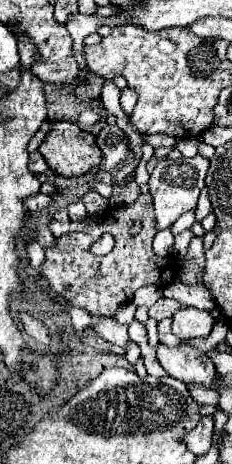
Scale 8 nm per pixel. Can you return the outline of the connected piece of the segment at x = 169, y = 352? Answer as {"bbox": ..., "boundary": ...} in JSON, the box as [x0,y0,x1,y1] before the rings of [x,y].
{"bbox":[156,345,216,387],"boundary":[[[158,345],[156,357],[160,365],[174,377],[184,383],[200,383],[204,387],[210,387],[216,367],[206,357],[202,349],[190,347],[190,345],[178,345],[176,349],[168,349],[164,345]]]}

